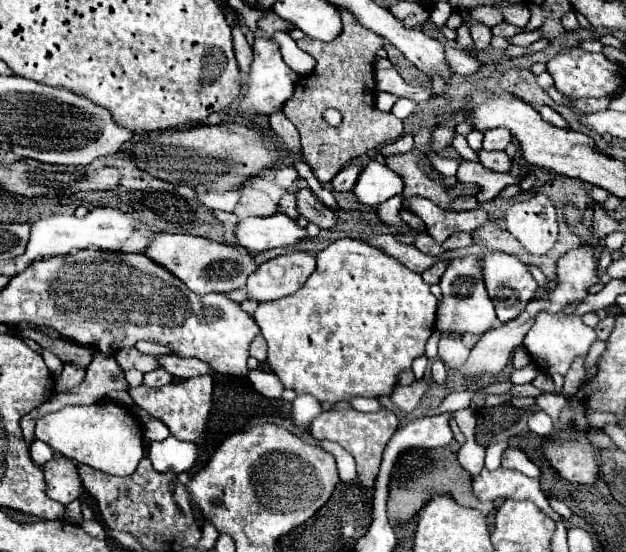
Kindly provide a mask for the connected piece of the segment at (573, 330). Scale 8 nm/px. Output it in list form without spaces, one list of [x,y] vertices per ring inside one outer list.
[[[540,311],[536,323],[532,325],[532,329],[528,331],[528,335],[524,337],[524,349],[530,353],[532,363],[546,375],[566,375],[568,369],[572,367],[576,357],[588,355],[590,345],[596,341],[596,331],[588,325],[584,325],[580,315],[574,313],[548,313],[548,311]]]

